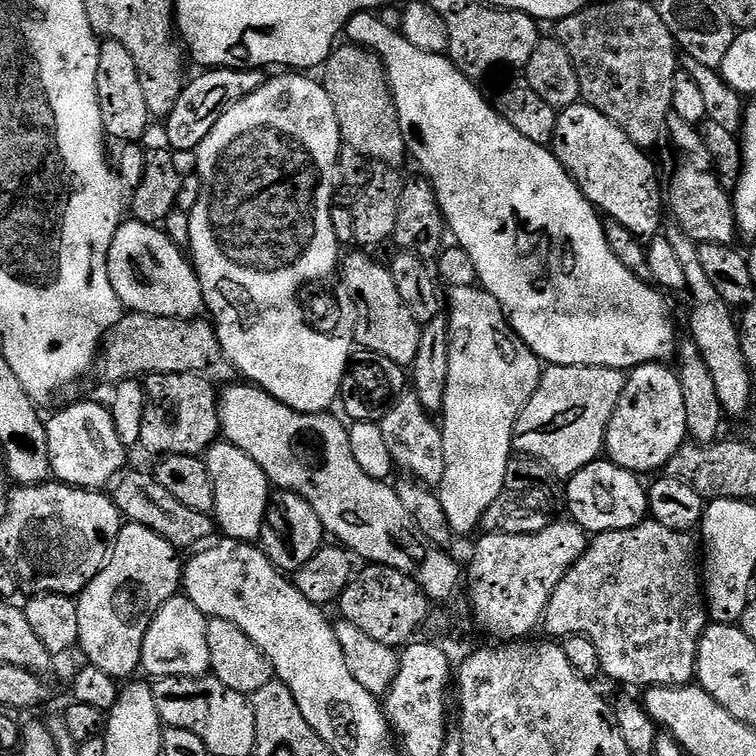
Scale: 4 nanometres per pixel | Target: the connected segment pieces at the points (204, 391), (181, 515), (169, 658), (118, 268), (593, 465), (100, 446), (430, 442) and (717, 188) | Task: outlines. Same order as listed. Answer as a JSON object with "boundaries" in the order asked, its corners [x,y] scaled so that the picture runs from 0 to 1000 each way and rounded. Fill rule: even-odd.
{"boundaries":[[[[255,492],[197,497],[189,504],[193,542],[188,548],[185,587],[208,604],[265,603],[274,599],[292,575],[288,513],[272,497]]],[[[165,623],[147,642],[146,655],[165,689],[198,696],[198,701],[204,701],[204,706],[214,706],[214,712],[220,712],[220,717],[225,717],[235,728],[245,728],[243,725],[259,728],[271,717],[282,713],[282,684],[272,677],[251,675],[251,669],[241,669],[241,664],[235,664],[235,659],[228,657],[217,644],[209,643],[206,631],[200,623]],[[269,714],[275,716],[269,717]]],[[[234,786],[225,791],[209,807],[204,823],[198,823],[198,833],[193,833],[193,849],[188,849],[188,870],[185,872],[185,884],[196,888],[201,897],[213,894],[269,894],[280,882],[278,870],[278,853],[272,849],[272,828],[276,816],[269,815],[251,796],[247,788]]],[[[169,288],[151,310],[143,337],[146,373],[165,409],[226,423],[257,423],[271,411],[265,365],[254,345],[210,300]]],[[[795,606],[770,616],[765,627],[750,631],[749,668],[755,692],[779,706],[828,701],[853,692],[858,681],[857,646],[840,624],[817,616],[811,608]]],[[[95,534],[69,552],[62,552],[63,594],[66,595],[67,628],[81,640],[95,646],[119,646],[138,648],[144,644],[165,623],[171,594],[165,593],[161,579],[156,579],[156,569],[151,563],[151,553],[142,538],[132,534]]],[[[540,516],[524,528],[524,536],[500,560],[520,615],[546,635],[556,635],[577,648],[585,638],[585,627],[590,627],[590,590],[585,590],[587,573],[583,562],[571,556],[575,554],[562,542],[558,532],[553,532],[550,520]]],[[[919,220],[899,222],[881,243],[881,275],[890,286],[893,300],[929,323],[972,324],[976,317],[974,284],[968,276],[968,262],[964,250],[958,249],[947,238],[940,226]]]]}

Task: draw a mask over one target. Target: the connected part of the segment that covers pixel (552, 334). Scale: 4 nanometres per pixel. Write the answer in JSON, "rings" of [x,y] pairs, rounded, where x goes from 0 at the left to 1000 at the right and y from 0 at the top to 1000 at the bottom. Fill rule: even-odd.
{"rings":[[[496,15],[475,16],[463,24],[458,38],[458,48],[467,58],[478,58],[508,83],[508,91],[513,99],[513,111],[519,115],[519,128],[526,146],[526,156],[532,167],[532,175],[540,189],[540,206],[556,216],[560,231],[571,242],[577,253],[579,272],[587,284],[587,294],[594,308],[603,311],[602,321],[622,336],[627,352],[632,357],[632,376],[642,386],[646,386],[667,406],[667,415],[672,421],[679,437],[701,458],[708,471],[713,471],[721,483],[759,484],[761,487],[817,487],[835,489],[851,481],[884,479],[894,470],[897,459],[897,443],[894,444],[894,429],[884,414],[884,402],[872,392],[874,388],[856,370],[845,370],[817,341],[812,341],[812,331],[802,325],[802,310],[799,308],[799,291],[795,282],[767,254],[766,246],[754,235],[754,230],[738,214],[734,201],[729,194],[701,188],[701,183],[690,183],[669,156],[664,156],[649,140],[647,128],[640,127],[628,116],[620,102],[612,101],[601,81],[591,73],[563,71],[563,66],[553,66],[537,56],[534,44],[521,40],[513,32],[501,26]]]}

